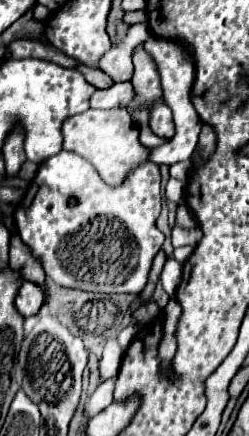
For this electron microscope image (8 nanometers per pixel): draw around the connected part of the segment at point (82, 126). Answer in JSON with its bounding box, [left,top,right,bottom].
[62,108,148,184]

